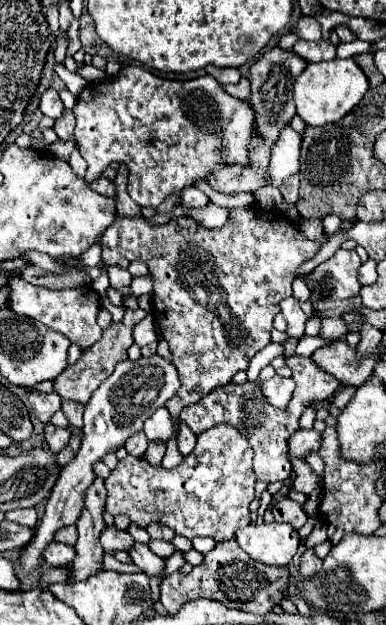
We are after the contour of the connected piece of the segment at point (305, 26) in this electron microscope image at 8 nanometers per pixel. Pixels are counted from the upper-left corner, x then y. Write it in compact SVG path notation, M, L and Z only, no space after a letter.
M301 16L299 24L293 28L303 40L321 40L321 24L313 16Z

